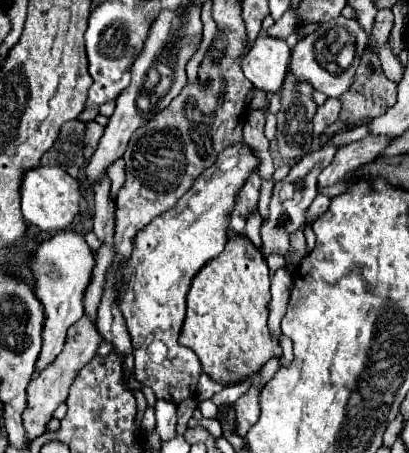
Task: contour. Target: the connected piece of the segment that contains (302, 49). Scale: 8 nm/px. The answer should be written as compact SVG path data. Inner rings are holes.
M338 16L334 20L318 24L318 28L312 34L304 36L302 40L298 40L298 44L292 48L290 72L300 82L308 82L314 90L324 92L326 96L342 96L346 90L350 90L350 82L354 80L354 72L358 68L358 62L360 62L360 58L364 54L366 42L368 42L368 34L358 24L360 22L348 20L344 16ZM348 42L354 44L354 60L352 60L352 64L348 68L340 68L336 64L336 56L338 56L340 48L346 46Z

